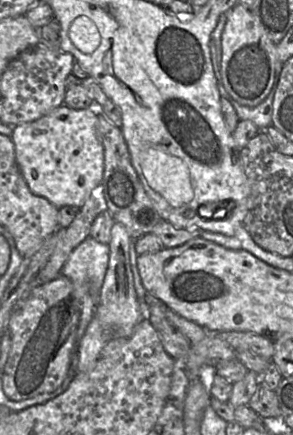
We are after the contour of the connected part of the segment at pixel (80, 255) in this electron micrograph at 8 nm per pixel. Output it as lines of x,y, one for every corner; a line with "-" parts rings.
88,236
71,252
61,269
61,275
69,271
68,275
73,283
75,296
80,303
78,344
99,302
109,255
109,245

